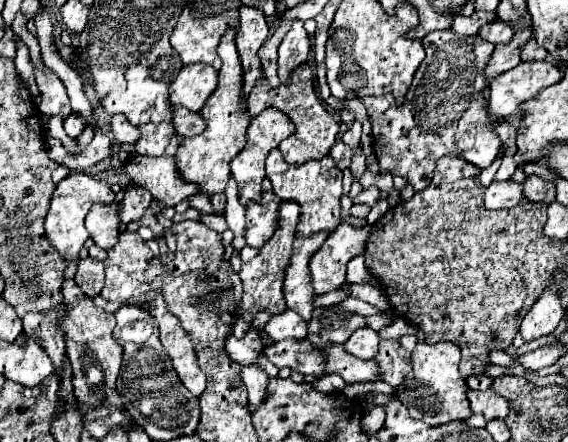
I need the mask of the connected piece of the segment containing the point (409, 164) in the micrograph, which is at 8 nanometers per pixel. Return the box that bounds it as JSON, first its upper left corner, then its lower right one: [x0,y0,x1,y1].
[364,31,502,191]

